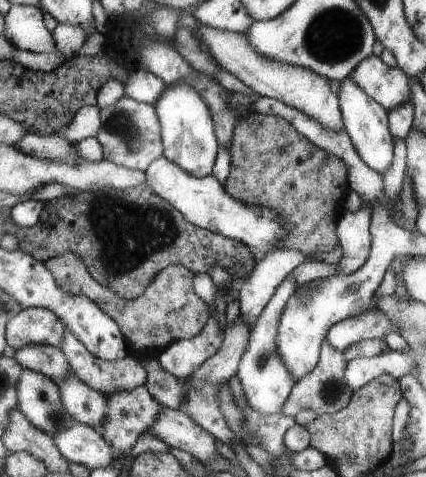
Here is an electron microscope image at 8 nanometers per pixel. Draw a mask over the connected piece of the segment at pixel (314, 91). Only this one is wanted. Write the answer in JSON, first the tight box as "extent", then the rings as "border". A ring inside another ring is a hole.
{"extent":[196,23,345,132],"border":[[[199,23],[196,34],[218,65],[241,79],[241,82],[254,91],[258,97],[275,98],[291,108],[297,108],[299,113],[305,113],[307,117],[313,118],[322,127],[331,131],[339,132],[345,128],[341,102],[325,77],[300,66],[288,65],[267,58],[250,43],[250,38],[245,33],[216,29]]]}

